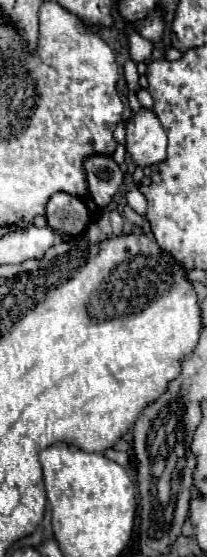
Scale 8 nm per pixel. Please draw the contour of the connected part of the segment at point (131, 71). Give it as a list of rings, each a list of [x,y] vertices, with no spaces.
[[[133,61],[125,63],[125,81],[127,81],[127,87],[131,93],[139,91],[139,75],[137,75],[137,67]]]

